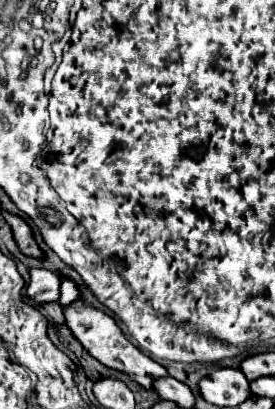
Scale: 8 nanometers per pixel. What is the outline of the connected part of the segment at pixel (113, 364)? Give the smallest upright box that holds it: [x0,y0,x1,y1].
[64,301,168,389]

